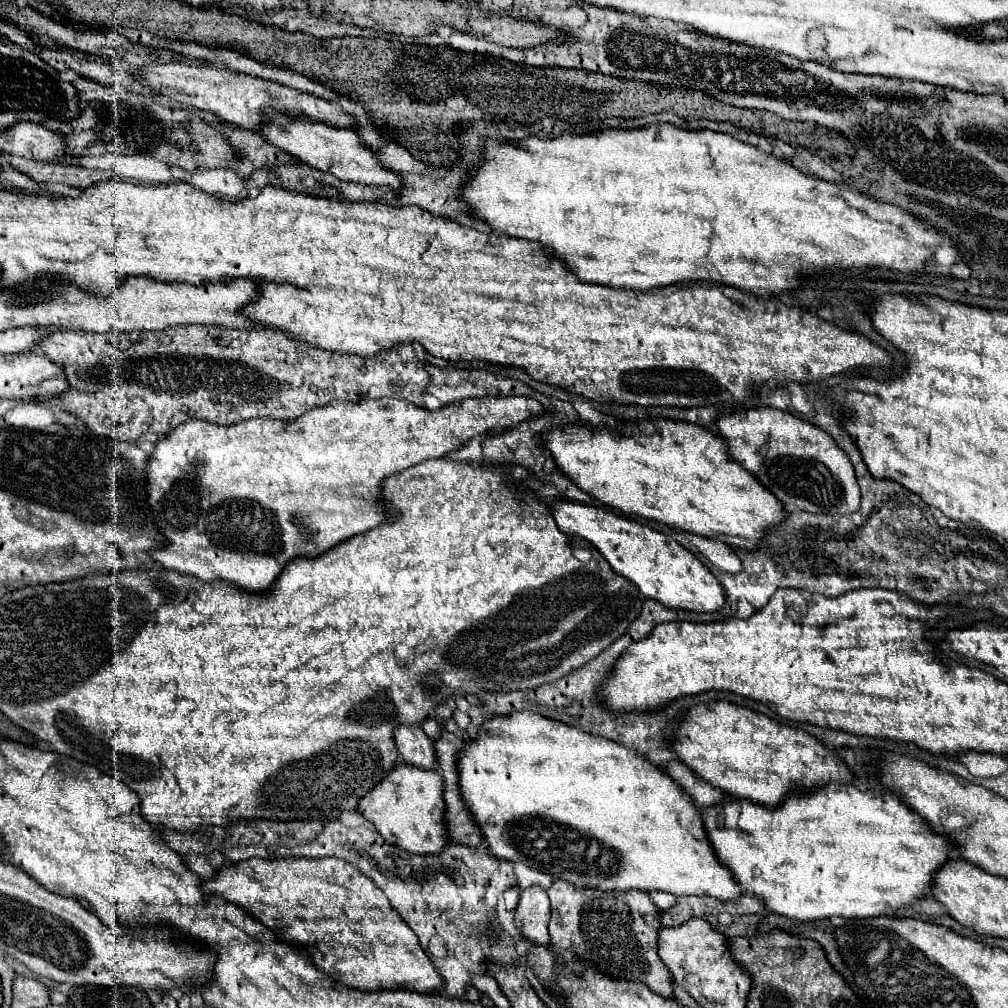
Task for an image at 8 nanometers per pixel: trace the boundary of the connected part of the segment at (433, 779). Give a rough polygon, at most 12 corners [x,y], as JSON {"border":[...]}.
{"border":[[393,766],[359,798],[389,844],[441,852],[441,774]]}

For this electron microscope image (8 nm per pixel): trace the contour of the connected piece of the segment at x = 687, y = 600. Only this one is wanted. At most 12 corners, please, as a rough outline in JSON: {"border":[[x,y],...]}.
{"border":[[549,504],[645,598],[715,612],[717,578],[671,536],[605,508]]}

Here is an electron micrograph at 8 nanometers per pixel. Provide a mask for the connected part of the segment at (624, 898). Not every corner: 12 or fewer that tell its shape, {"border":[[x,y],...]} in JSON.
{"border":[[549,890],[555,952],[673,998],[641,890]]}

